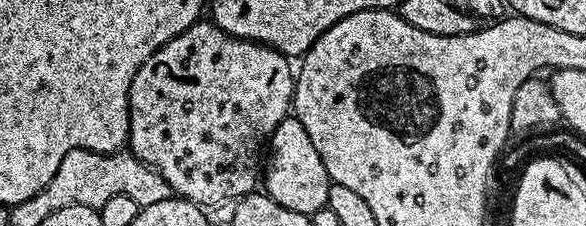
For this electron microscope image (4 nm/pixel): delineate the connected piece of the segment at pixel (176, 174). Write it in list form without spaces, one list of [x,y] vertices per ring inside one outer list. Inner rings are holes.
[[[196,22],[189,25],[177,38],[173,38],[168,44],[161,45],[135,72],[135,77],[132,78],[131,85],[127,90],[127,144],[131,155],[143,164],[148,164],[157,174],[161,174],[161,178],[165,178],[165,182],[169,182],[172,193],[176,197],[210,210],[214,204],[223,204],[226,200],[235,202],[256,191],[255,183],[258,180],[260,183],[261,180],[259,163],[262,160],[264,163],[265,160],[264,149],[268,147],[277,126],[281,121],[288,119],[289,113],[292,111],[295,76],[293,75],[292,61],[277,49],[254,40],[241,40],[238,36],[230,36],[227,32],[222,32],[214,22],[203,23]]]

